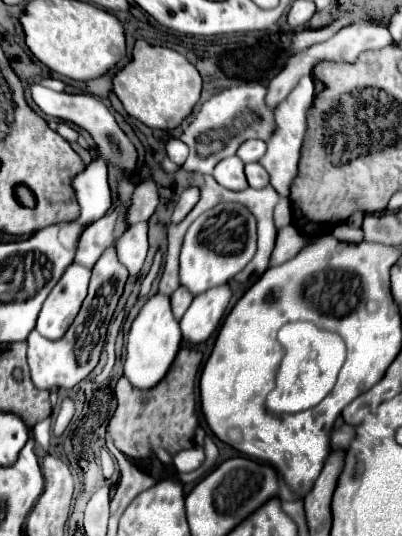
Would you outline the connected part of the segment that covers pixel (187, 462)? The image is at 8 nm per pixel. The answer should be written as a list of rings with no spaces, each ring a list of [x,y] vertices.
[[[196,446],[196,448],[190,448],[190,450],[182,450],[174,458],[174,466],[176,466],[178,472],[192,472],[202,462],[204,462],[204,450],[202,450],[202,446]]]

